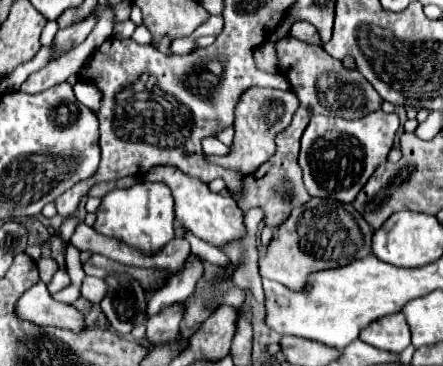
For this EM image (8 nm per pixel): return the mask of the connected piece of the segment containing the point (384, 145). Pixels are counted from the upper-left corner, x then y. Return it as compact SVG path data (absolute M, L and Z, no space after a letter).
M382 109L354 121L336 115L314 115L302 135L300 149L300 167L310 197L330 197L352 203L376 167L386 161L398 125L398 115L384 113Z

